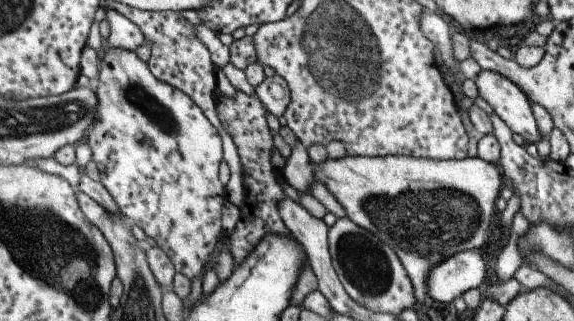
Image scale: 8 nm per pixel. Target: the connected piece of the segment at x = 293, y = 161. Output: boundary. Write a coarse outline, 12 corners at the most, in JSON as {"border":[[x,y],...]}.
{"border":[[297,141],[279,172],[296,191],[309,194],[315,167]]}

